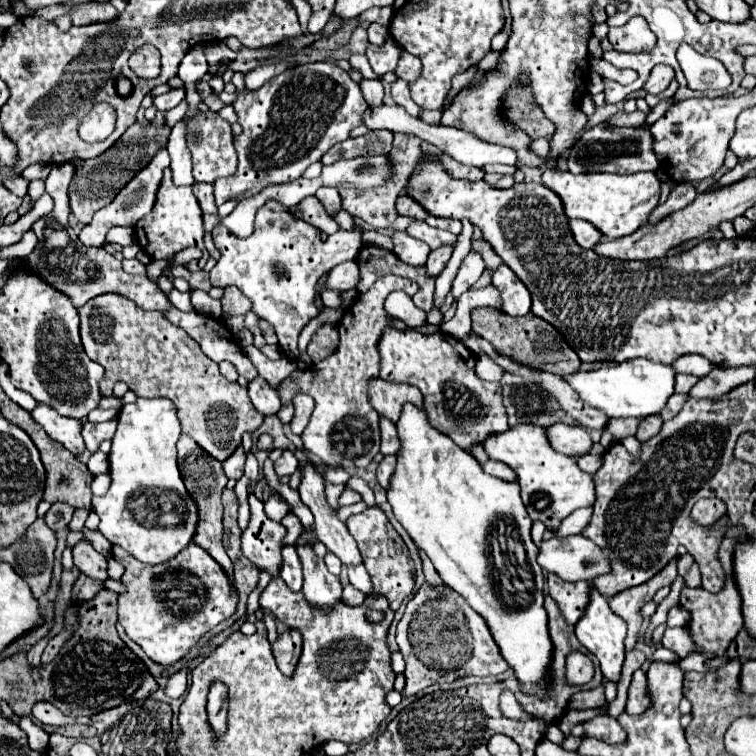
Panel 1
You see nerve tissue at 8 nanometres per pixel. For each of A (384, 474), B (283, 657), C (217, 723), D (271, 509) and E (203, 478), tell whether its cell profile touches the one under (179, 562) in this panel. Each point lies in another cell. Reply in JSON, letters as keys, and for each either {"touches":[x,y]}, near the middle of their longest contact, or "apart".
{"A":"apart","B":"apart","C":"apart","D":"apart","E":{"touches":[215,559]}}

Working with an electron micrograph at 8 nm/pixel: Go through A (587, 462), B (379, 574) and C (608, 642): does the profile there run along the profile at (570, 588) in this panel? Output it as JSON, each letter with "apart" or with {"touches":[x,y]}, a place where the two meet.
{"A":"apart","B":"apart","C":{"touches":[586,604]}}

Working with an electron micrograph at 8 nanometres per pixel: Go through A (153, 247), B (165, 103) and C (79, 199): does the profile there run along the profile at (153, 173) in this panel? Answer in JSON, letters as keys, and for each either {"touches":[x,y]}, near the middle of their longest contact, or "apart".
{"A":{"touches":[155,197]},"B":"apart","C":{"touches":[124,185]}}

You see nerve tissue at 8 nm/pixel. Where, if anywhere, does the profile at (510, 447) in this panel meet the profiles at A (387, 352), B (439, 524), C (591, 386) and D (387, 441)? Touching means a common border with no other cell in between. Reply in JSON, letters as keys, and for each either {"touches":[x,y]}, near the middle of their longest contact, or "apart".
{"A":{"touches":[494,432]},"B":{"touches":[522,501]},"C":"apart","D":"apart"}

